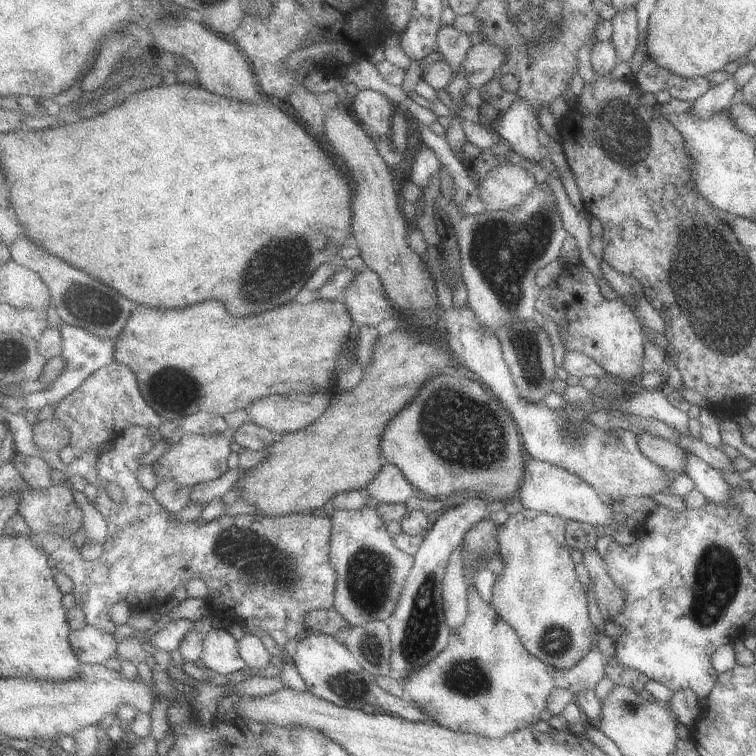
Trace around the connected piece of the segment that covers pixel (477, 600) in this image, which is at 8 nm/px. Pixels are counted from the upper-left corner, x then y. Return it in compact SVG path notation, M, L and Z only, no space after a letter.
M475 586L468 590L469 616L463 626L451 629L449 646L431 664L415 670L404 683L400 683L405 695L425 708L427 714L446 728L493 739L505 738L517 730L532 727L537 722L541 710L545 710L547 696L555 689L551 684L581 684L581 690L592 690L605 675L606 657L598 651L589 651L575 666L569 669L555 669L543 664L527 652L519 632L499 616L499 612L485 602L484 595Z

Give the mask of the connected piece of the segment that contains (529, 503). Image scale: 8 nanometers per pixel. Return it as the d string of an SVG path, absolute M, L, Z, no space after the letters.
M527 458L525 482L518 492L518 497L525 509L586 523L594 528L597 526L614 527L613 512L609 510L605 498L597 495L597 492L579 476L570 474L567 470L549 462Z

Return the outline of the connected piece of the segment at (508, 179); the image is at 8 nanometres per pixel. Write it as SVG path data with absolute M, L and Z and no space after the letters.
M520 160L508 161L493 168L479 186L486 211L505 211L523 202L527 192L535 188L535 179Z

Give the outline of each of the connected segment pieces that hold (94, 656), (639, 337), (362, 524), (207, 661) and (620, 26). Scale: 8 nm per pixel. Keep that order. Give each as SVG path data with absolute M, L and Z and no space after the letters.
M86 625L81 630L72 630L71 646L83 664L106 665L109 658L118 655L119 640L114 634Z
M565 263L561 274L550 285L538 288L534 310L555 322L565 351L589 356L604 369L604 373L625 380L627 385L642 373L646 340L637 313L623 299L603 298L595 278L582 263Z
M369 504L360 510L335 508L330 560L338 572L334 608L351 625L357 627L371 620L389 621L393 616L416 556L399 550L389 534L386 521L377 508Z
M211 629L206 634L201 660L205 669L225 676L248 667L241 657L239 641L227 630Z
M635 6L633 8L627 8L623 12L615 12L610 19L611 25L613 25L613 33L610 38L613 48L615 48L615 54L617 54L617 60L620 62L629 61L637 46L637 20L635 18Z

